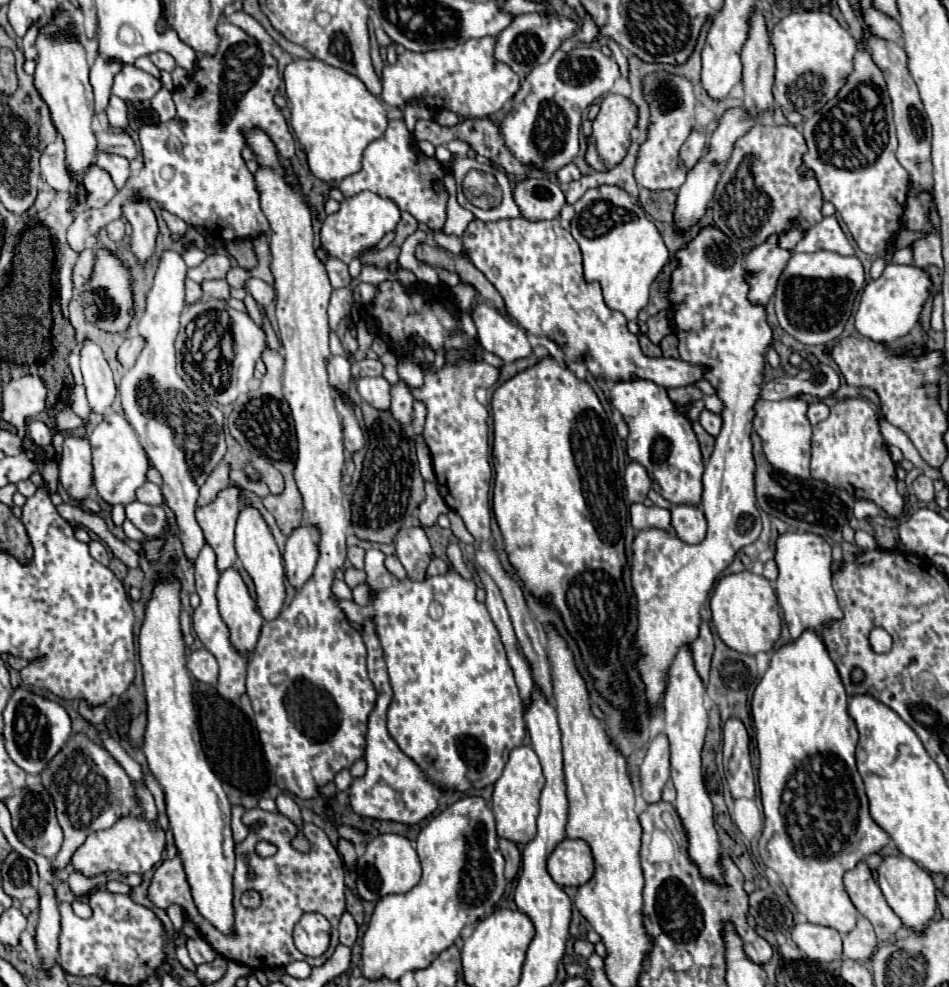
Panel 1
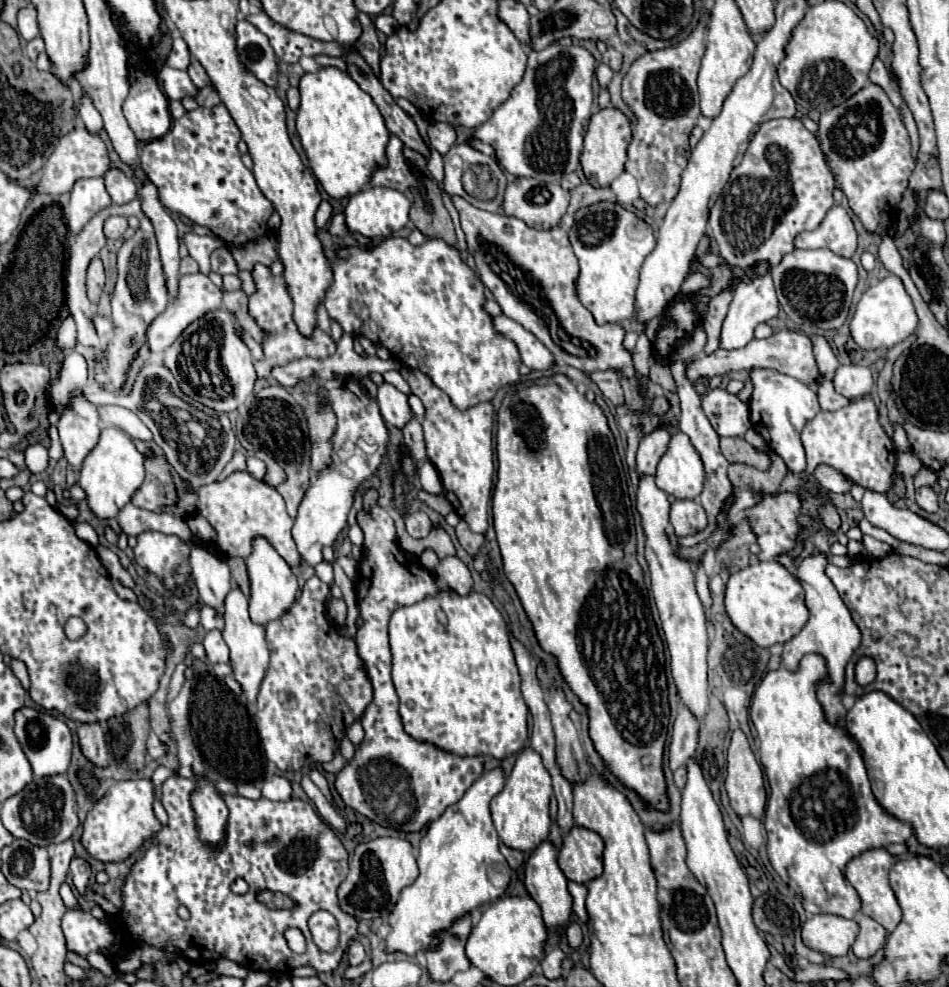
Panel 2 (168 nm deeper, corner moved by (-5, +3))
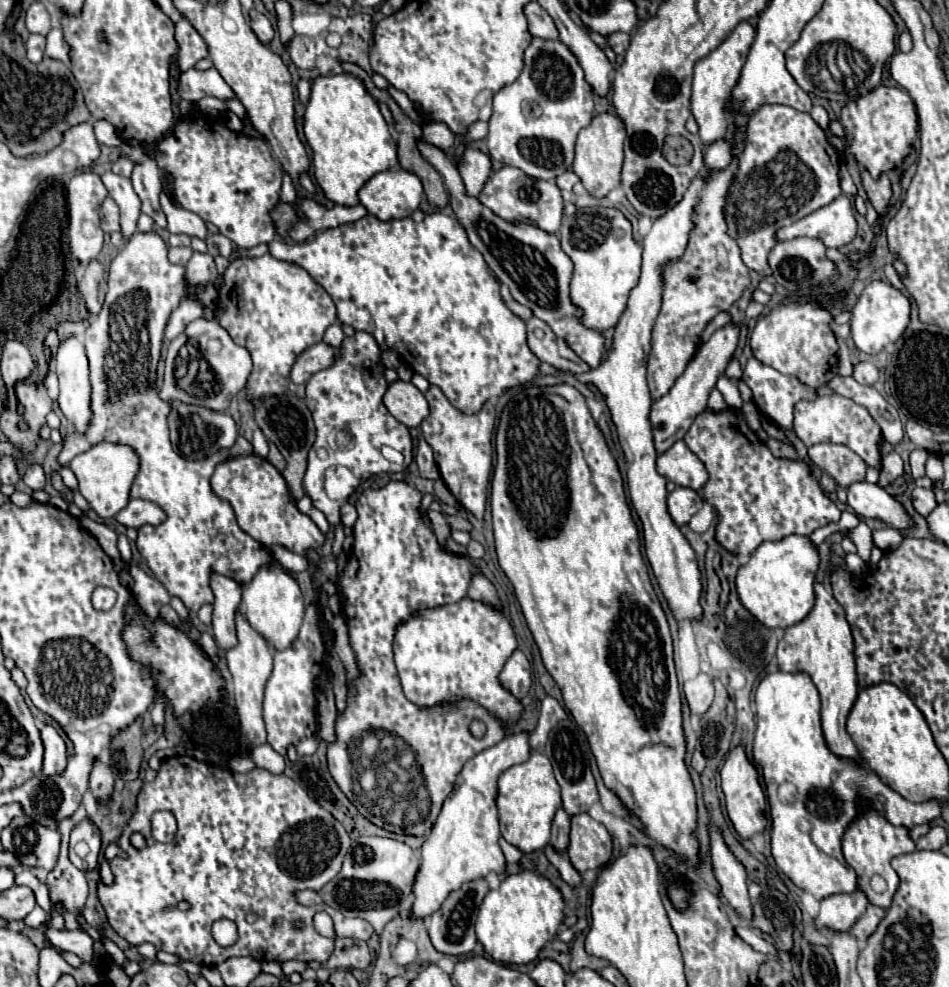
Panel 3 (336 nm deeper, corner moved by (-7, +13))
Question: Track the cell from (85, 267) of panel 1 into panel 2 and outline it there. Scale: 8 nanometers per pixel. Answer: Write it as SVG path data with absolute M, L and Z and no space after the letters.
M93 258L89 268L87 268L87 296L91 302L97 302L105 286L105 272L103 272L103 262L101 258Z

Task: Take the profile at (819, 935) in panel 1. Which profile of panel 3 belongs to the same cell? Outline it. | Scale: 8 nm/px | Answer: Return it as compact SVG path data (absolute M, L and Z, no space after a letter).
M857 888L851 894L833 894L821 900L821 912L817 918L819 926L829 930L849 930L853 922L865 912L869 900Z

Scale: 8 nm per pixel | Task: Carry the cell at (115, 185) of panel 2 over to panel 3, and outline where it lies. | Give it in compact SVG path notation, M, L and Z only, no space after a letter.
M111 170L101 176L109 196L117 202L119 214L121 214L121 236L123 242L127 242L137 232L137 220L141 214L141 200L137 198L133 184L129 178L117 176Z

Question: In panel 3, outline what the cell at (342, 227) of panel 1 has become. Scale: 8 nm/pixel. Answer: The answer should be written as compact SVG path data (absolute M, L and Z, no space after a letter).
M385 170L375 174L359 192L361 204L381 220L411 216L423 198L423 184L409 170Z

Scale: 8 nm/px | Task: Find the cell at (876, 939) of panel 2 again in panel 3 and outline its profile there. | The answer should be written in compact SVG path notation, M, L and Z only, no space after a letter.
M869 904L867 910L865 910L865 914L853 924L851 932L857 936L859 942L865 942L869 938L869 934L873 934L873 930L879 926L879 922L881 922L883 916L885 916L883 908Z

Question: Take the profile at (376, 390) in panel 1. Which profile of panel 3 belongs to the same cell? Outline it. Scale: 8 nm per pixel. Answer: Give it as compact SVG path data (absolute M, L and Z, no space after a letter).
M393 382L385 392L383 402L387 410L407 428L419 428L419 424L429 416L429 404L425 396L411 382Z

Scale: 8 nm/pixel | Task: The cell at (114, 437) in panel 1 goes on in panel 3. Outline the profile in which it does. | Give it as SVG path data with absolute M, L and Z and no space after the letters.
M99 442L85 454L79 454L71 460L69 468L75 472L79 482L79 492L85 496L89 506L101 518L113 518L129 502L129 488L139 470L139 458L129 450L129 446L117 446L109 442Z

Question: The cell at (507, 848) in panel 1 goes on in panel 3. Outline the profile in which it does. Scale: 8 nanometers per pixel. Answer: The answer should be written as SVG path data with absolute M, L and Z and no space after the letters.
M505 838L499 840L499 846L501 846L501 850L503 850L507 862L519 862L519 858L521 858L521 850L517 850L515 846L511 846Z

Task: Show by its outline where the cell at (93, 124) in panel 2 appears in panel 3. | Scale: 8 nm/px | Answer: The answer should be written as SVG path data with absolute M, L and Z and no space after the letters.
M95 120L93 126L95 126L95 136L97 136L97 140L101 144L105 144L105 146L121 146L121 138L119 138L117 130L109 122Z

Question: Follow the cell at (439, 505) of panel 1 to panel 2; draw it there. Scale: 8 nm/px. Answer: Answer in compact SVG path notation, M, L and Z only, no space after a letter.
M425 460L425 464L419 468L419 480L421 480L421 488L429 494L443 494L443 486L441 486L441 480L439 480L439 474L437 474L437 468Z

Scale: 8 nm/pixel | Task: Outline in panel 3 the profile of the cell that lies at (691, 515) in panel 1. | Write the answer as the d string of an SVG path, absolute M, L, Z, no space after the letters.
M675 488L669 496L667 496L667 508L669 514L673 518L673 522L677 526L689 524L689 518L699 512L703 506L703 498L699 496L699 492L691 490L691 488Z

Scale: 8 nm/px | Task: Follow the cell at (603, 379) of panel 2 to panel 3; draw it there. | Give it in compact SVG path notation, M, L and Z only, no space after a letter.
M533 316L531 320L527 320L527 340L531 352L541 362L547 362L557 370L567 370L573 374L589 370L589 366L585 366L585 362L569 348L569 344L559 338L541 318Z

